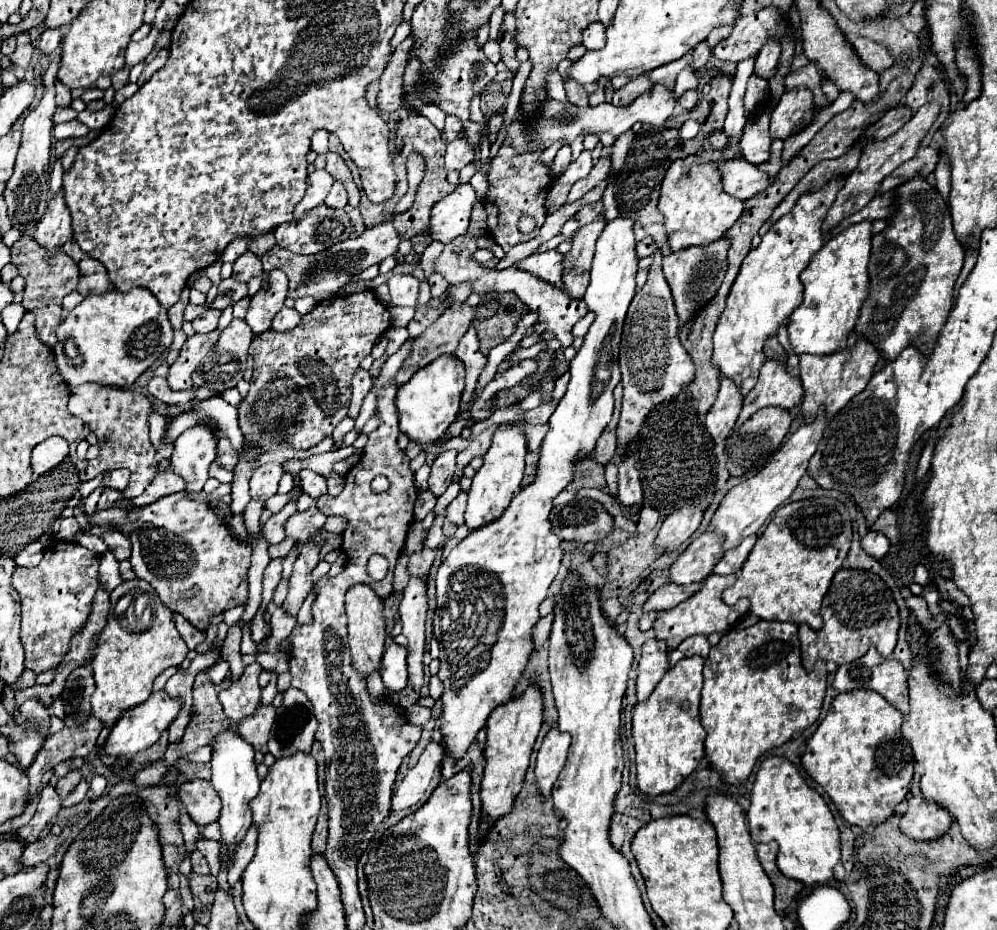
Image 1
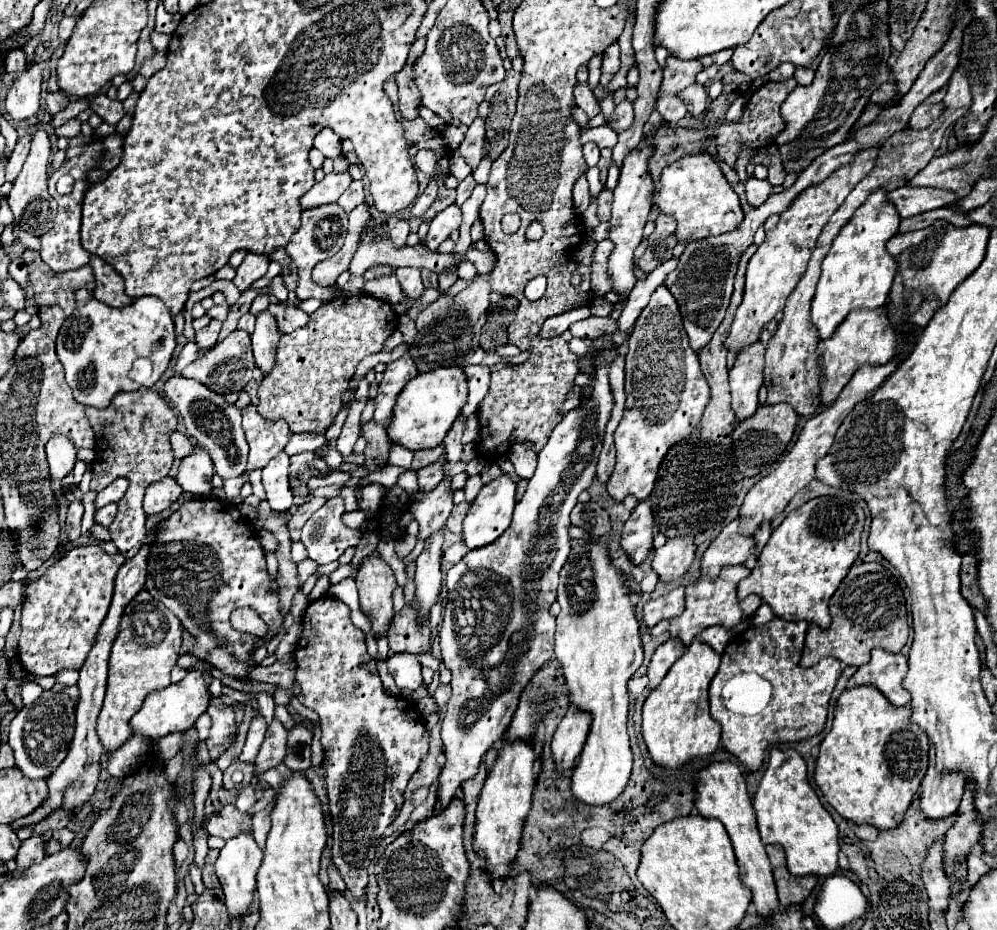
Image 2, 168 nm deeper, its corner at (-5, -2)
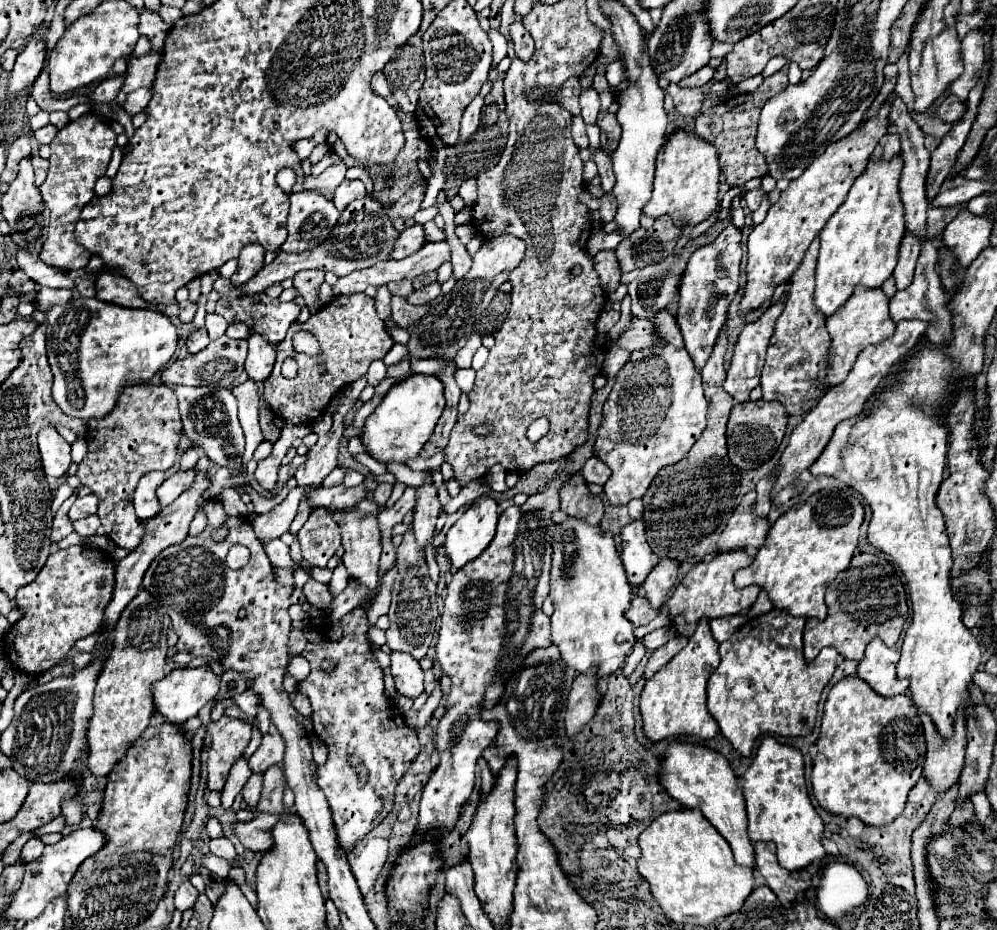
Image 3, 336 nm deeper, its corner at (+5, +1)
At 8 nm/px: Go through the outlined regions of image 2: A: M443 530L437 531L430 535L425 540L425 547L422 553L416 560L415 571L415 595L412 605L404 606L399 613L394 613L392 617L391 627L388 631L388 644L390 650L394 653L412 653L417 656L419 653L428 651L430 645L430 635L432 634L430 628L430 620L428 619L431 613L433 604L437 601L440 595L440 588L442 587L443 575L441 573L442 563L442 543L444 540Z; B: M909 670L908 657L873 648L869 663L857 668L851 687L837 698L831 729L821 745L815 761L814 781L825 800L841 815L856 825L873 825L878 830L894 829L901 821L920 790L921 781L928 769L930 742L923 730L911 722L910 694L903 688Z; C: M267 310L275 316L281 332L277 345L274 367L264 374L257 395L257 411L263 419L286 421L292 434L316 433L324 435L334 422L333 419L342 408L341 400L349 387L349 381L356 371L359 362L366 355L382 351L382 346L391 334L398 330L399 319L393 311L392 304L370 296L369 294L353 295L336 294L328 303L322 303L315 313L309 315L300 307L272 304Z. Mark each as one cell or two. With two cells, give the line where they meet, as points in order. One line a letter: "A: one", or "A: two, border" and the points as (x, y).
A: two, border (412, 605), (415, 615), (414, 621), (416, 623), (423, 624), (428, 619)
B: two, border (852, 685), (872, 684), (892, 704), (896, 706), (909, 706)
C: two, border (309, 315), (308, 320), (303, 326), (281, 334)

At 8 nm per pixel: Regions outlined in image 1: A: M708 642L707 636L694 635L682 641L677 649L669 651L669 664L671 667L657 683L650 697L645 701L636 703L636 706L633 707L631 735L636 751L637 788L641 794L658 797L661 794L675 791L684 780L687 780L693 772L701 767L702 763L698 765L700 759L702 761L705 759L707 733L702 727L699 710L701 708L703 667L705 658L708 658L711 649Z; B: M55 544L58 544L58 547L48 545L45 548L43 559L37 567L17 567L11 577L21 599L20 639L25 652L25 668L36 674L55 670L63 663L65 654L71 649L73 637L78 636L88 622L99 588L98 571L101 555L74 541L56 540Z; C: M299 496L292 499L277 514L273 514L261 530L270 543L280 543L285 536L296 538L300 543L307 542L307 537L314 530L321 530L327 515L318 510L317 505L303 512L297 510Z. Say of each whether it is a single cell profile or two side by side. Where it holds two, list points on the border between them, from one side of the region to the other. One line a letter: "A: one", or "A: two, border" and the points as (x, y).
A: two, border (704, 658), (700, 655), (692, 654), (670, 665)
B: one
C: two, border (297, 511), (284, 523), (285, 535)

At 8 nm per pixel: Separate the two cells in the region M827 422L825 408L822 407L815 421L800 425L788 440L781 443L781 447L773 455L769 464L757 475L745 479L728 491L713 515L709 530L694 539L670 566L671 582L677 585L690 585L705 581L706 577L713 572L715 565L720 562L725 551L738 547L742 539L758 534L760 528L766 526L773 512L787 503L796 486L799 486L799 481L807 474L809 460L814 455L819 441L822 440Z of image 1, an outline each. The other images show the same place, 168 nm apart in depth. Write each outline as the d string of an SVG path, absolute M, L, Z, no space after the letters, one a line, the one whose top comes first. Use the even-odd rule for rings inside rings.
M822 407L815 421L800 425L788 440L781 443L781 447L773 455L769 464L764 466L757 475L745 479L728 491L709 525L709 529L724 536L724 551L738 547L745 537L758 534L760 528L765 527L773 516L773 512L787 503L796 486L799 486L799 481L807 474L809 460L814 455L819 441L822 440L827 422L825 408Z
M709 529L694 539L670 566L671 582L690 585L705 581L724 556L724 536Z

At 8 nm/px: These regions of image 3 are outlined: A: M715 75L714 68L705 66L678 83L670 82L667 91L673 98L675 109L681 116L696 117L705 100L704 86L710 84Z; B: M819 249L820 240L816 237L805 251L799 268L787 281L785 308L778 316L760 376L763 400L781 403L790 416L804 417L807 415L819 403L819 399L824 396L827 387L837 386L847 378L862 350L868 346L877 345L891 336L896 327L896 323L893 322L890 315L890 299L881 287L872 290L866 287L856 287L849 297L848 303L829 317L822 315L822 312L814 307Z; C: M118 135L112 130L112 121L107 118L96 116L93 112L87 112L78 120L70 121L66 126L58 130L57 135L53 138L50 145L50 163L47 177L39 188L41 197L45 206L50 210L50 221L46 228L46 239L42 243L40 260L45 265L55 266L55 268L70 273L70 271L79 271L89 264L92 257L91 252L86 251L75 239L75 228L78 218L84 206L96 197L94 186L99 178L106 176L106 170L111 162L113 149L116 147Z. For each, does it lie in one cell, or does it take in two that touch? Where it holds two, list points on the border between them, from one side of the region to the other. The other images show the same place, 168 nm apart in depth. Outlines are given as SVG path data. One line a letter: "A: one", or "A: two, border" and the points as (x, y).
A: two, border (677, 84), (683, 87), (702, 88)
B: two, border (827, 317), (825, 326), (831, 340), (825, 373), (825, 384), (827, 386)
C: one

